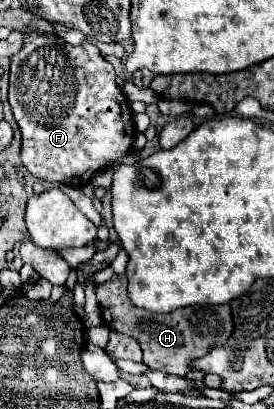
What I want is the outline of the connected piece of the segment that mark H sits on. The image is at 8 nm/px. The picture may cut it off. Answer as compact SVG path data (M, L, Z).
M115 274L109 282L99 284L97 300L101 304L105 324L117 332L137 338L137 342L141 344L145 352L143 364L147 364L151 370L159 370L165 374L185 376L189 372L189 362L193 358L203 356L209 350L209 346L225 342L229 334L233 332L229 304L187 306L187 308L181 308L169 314L153 314L153 312L133 306L133 302L127 296L127 276L125 274Z

